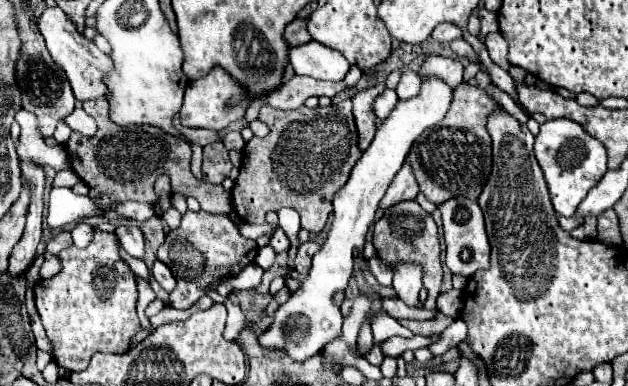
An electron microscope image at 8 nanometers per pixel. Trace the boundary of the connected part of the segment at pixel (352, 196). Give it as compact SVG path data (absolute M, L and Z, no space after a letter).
M424 77L420 93L412 99L398 101L392 113L380 123L376 129L376 135L372 139L372 145L362 153L362 157L356 161L354 169L350 171L350 177L340 191L334 195L334 219L328 231L328 239L322 245L322 249L312 257L312 269L302 283L300 291L292 293L290 299L280 305L276 311L276 327L284 327L282 339L268 339L268 335L260 337L260 345L270 347L278 345L282 347L292 359L306 361L308 357L316 355L324 349L324 343L330 343L340 335L342 327L342 313L332 303L332 295L338 289L346 289L348 279L352 275L354 267L354 247L366 241L366 231L374 221L376 209L380 199L384 197L390 181L400 171L404 159L408 157L408 151L412 143L432 125L440 123L444 115L448 113L448 107L452 103L452 87L446 85L438 77Z

